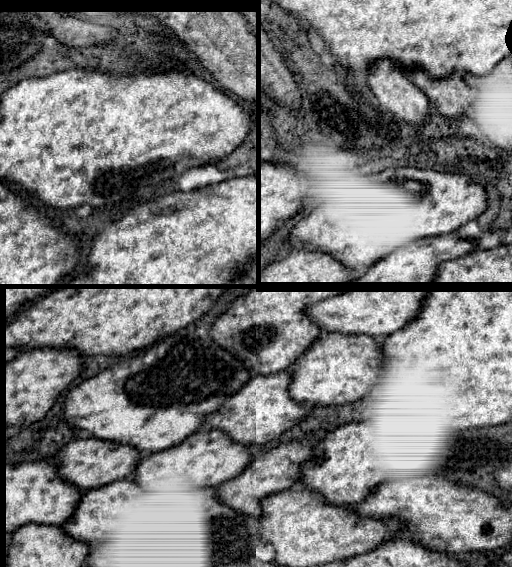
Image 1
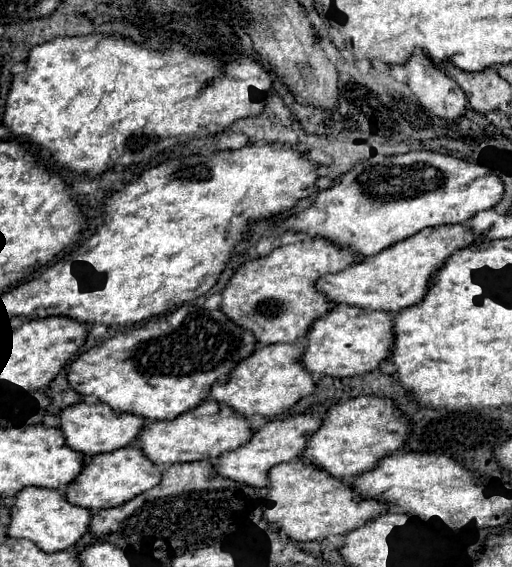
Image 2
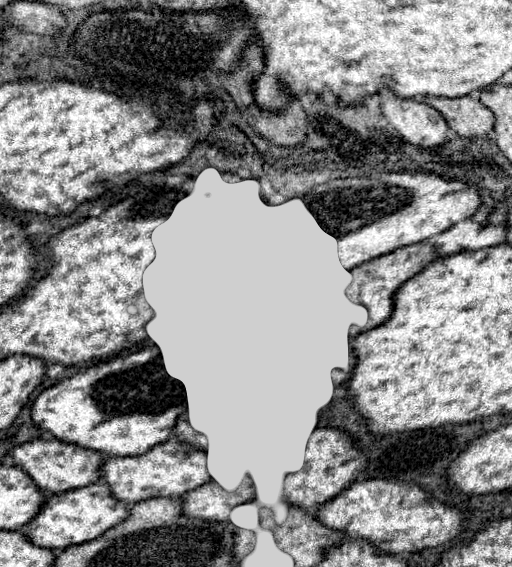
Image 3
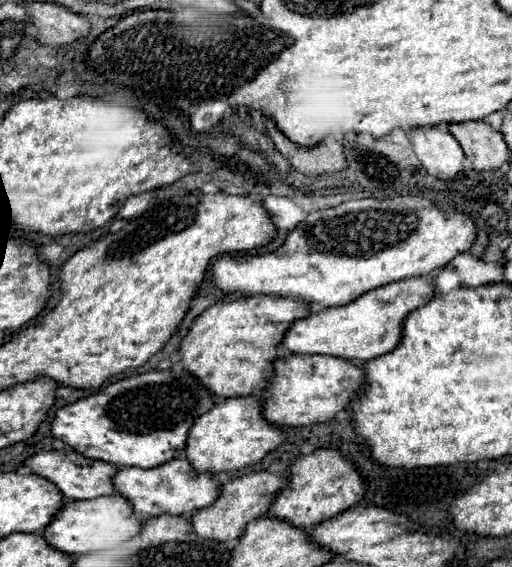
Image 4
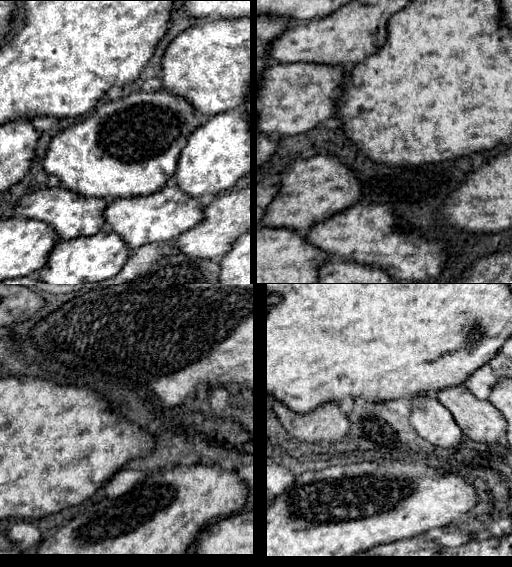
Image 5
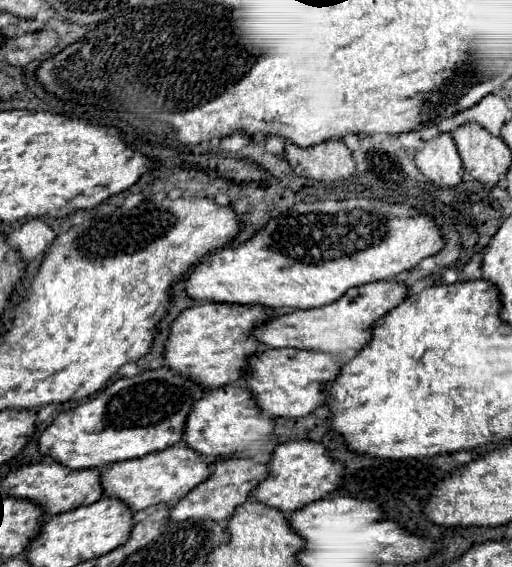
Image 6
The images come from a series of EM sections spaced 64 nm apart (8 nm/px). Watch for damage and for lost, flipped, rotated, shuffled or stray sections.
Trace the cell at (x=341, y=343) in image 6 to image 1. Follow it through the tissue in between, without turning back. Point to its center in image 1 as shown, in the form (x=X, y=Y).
(x=391, y=297)

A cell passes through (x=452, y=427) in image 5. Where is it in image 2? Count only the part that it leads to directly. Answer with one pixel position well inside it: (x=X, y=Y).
(x=448, y=102)

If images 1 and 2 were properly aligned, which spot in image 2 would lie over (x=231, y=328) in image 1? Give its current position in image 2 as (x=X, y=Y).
(x=249, y=299)

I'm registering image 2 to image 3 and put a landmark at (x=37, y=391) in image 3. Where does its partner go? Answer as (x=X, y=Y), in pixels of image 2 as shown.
(x=69, y=355)

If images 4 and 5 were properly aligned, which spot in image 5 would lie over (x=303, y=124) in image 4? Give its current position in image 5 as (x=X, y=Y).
(x=298, y=380)

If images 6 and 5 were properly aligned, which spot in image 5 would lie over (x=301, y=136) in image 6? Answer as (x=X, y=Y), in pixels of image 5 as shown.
(x=299, y=406)

